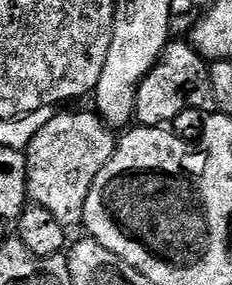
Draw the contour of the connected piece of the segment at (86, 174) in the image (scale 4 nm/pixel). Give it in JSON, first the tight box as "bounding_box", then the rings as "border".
{"bounding_box":[26,111,118,229],"border":[[[89,111],[56,115],[46,120],[37,129],[32,144],[26,147],[28,198],[35,206],[54,213],[65,229],[79,228],[83,224],[86,197],[90,197],[90,189],[98,173],[102,173],[118,146],[113,128],[99,114]]]}

